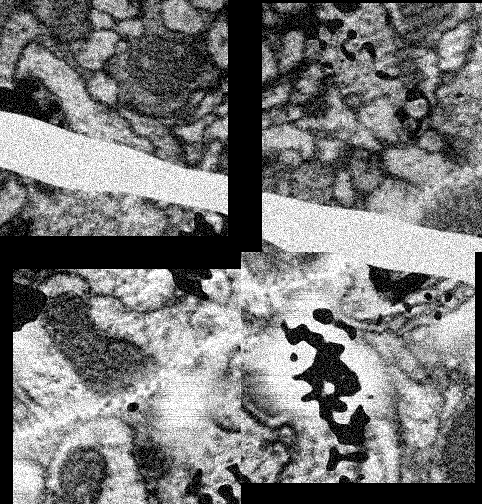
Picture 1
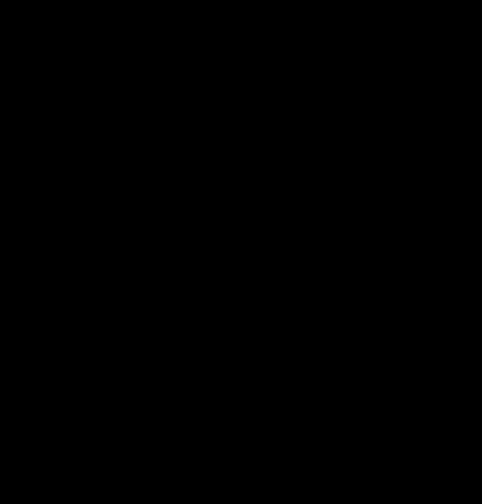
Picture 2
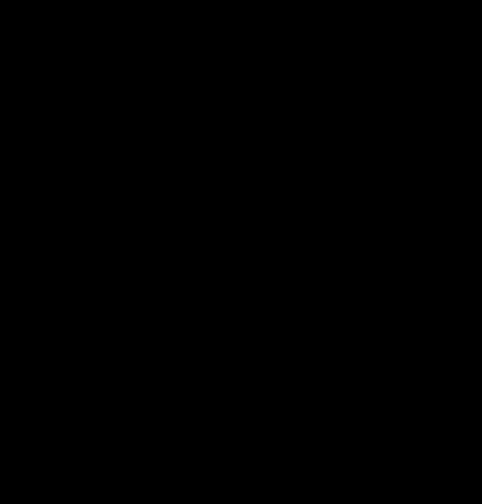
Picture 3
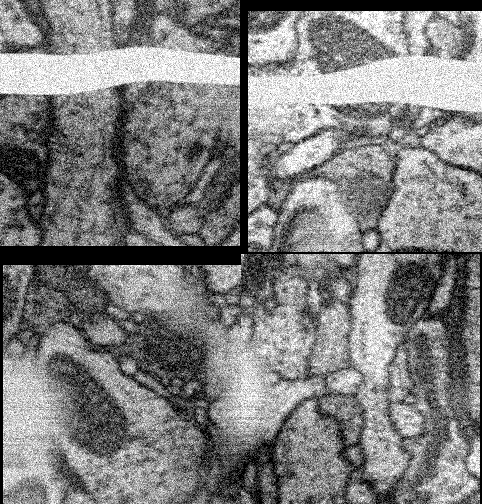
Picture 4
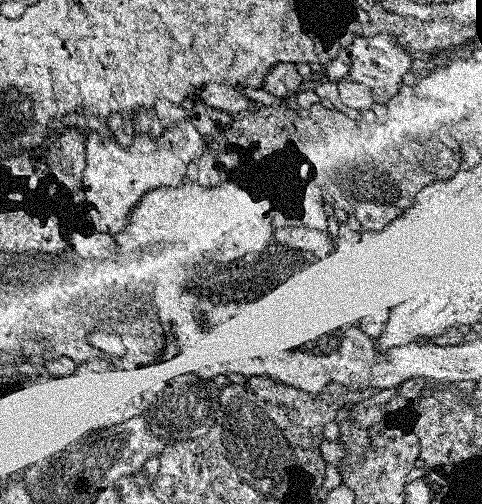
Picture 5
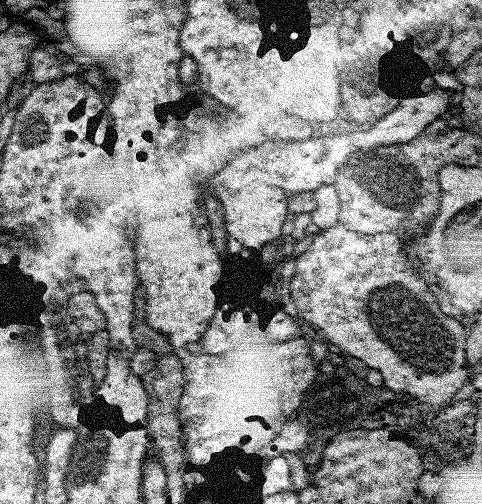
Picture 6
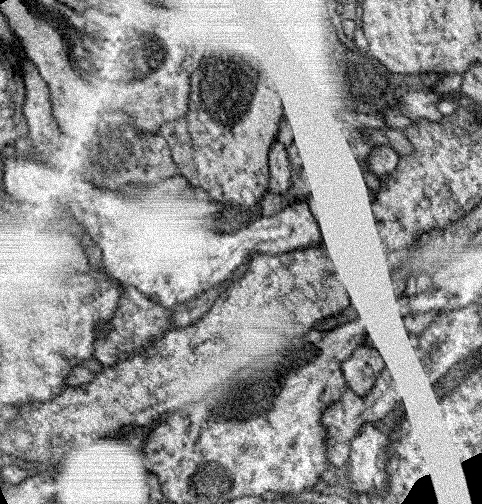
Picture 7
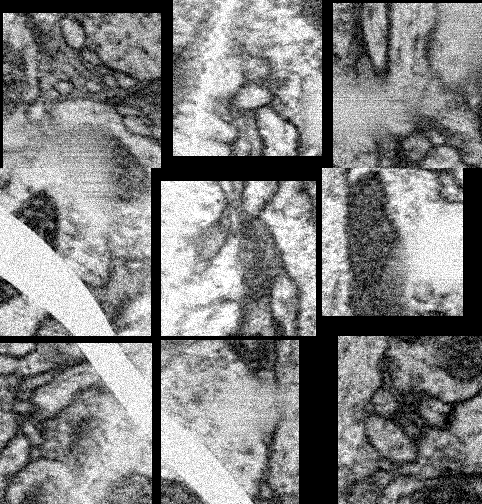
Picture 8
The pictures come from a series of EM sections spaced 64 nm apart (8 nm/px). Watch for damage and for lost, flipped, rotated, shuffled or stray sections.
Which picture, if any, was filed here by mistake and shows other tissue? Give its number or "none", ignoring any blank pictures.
5

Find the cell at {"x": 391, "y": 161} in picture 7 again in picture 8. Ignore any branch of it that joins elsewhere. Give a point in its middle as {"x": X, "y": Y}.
{"x": 259, "y": 70}

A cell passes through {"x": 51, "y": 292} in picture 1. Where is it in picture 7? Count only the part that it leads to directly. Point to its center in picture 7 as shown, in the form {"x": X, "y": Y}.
{"x": 102, "y": 147}

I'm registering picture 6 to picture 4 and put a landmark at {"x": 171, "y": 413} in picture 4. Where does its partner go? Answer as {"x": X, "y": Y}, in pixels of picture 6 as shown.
{"x": 327, "y": 329}

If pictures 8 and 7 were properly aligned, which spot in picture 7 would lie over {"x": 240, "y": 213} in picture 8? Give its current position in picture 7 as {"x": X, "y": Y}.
{"x": 248, "y": 227}

